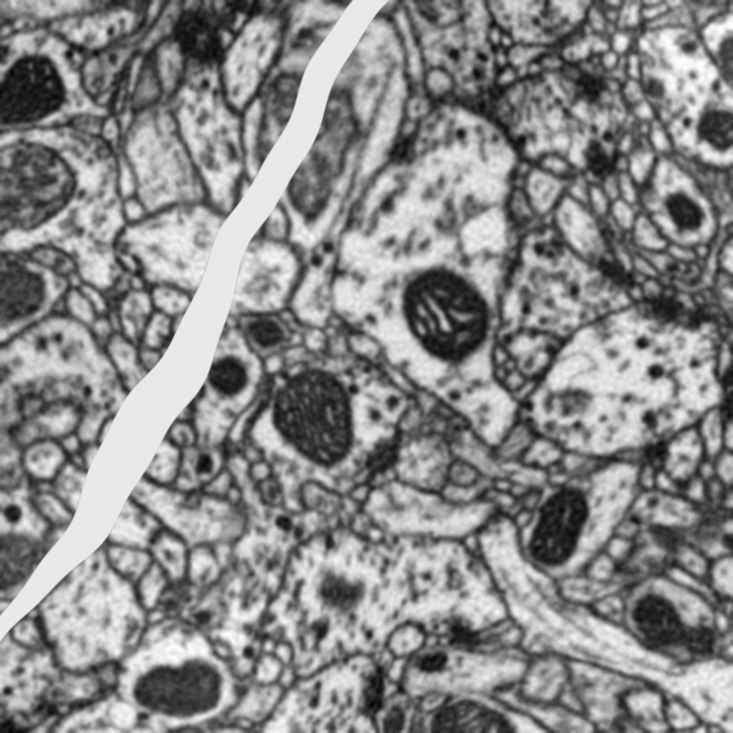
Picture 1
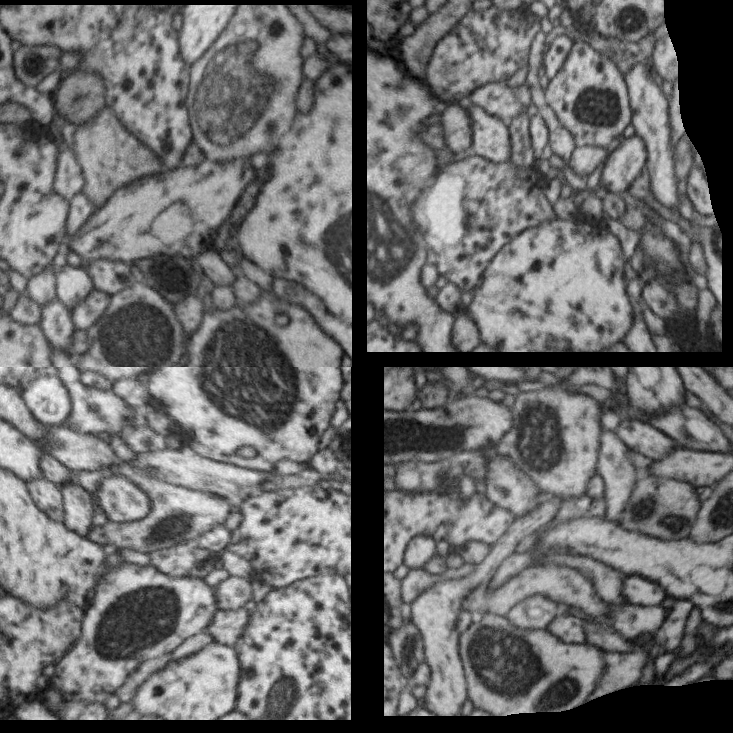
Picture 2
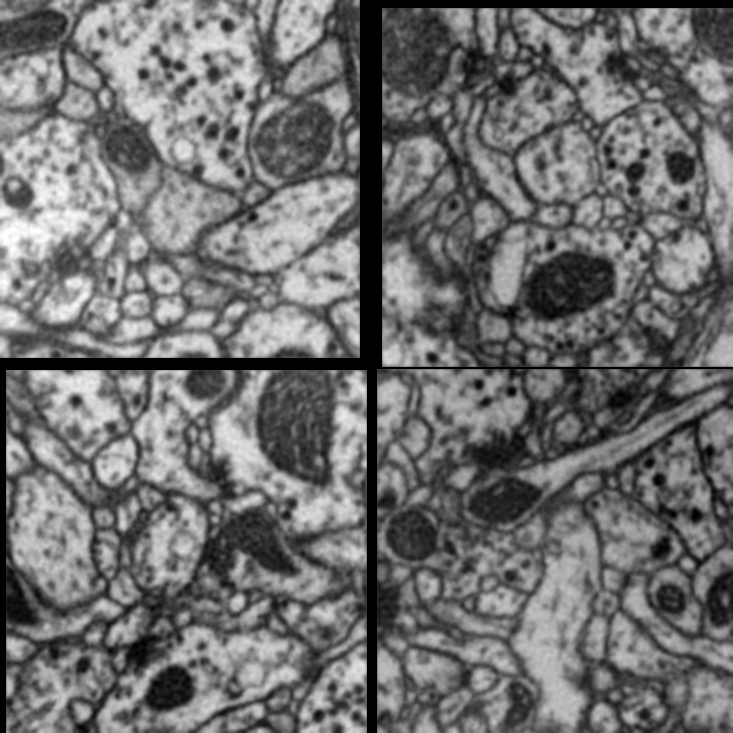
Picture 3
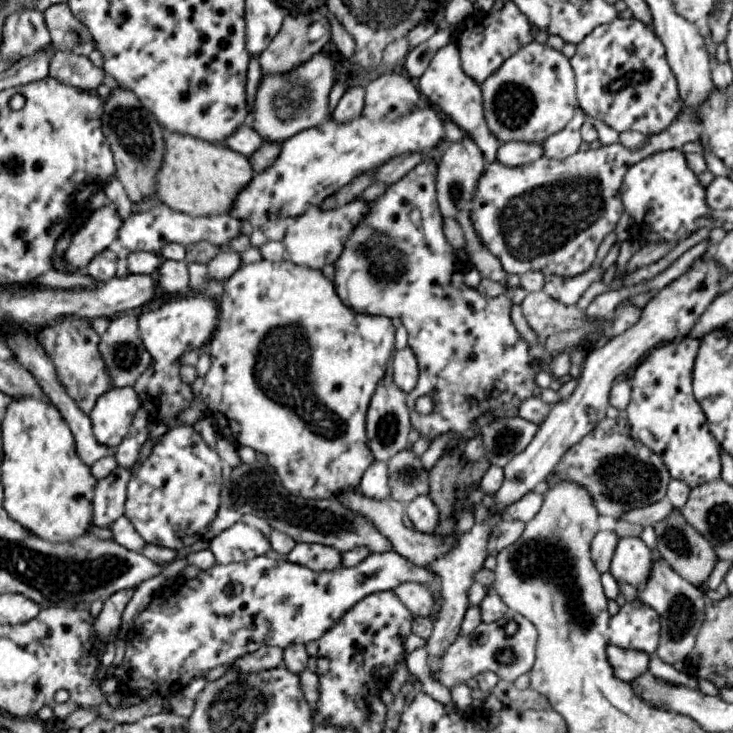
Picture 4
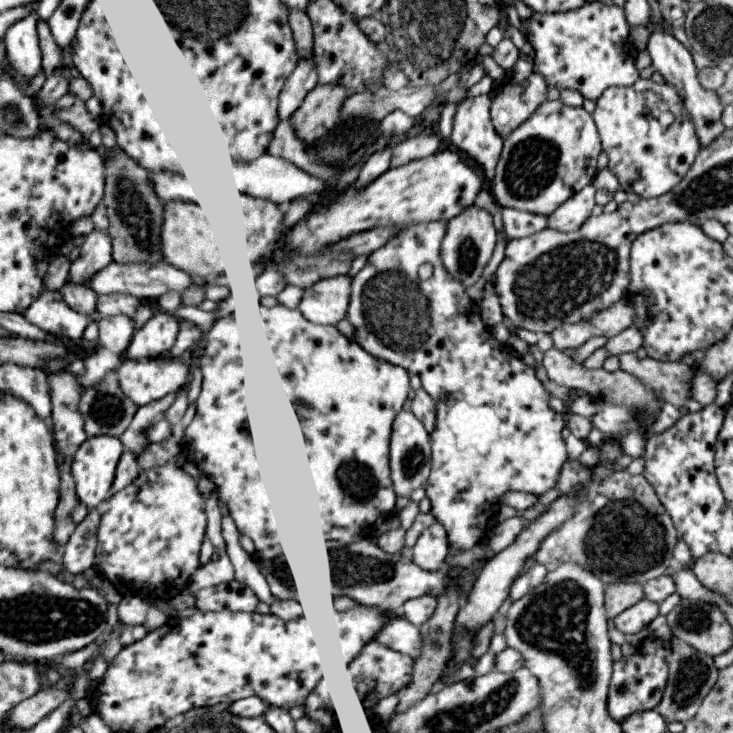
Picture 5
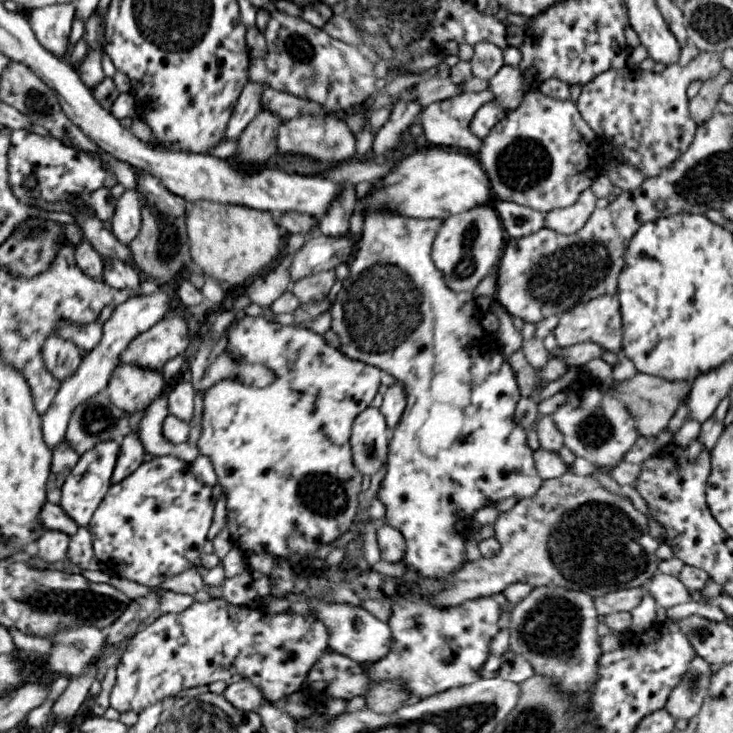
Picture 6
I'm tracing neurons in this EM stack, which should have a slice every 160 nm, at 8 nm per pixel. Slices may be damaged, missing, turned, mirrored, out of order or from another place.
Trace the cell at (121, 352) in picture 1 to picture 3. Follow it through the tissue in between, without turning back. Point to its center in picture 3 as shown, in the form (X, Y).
(103, 314)

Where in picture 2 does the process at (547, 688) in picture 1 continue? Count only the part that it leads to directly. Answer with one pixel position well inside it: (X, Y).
(534, 613)

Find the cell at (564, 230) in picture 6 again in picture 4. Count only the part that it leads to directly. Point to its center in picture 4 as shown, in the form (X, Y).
(563, 144)

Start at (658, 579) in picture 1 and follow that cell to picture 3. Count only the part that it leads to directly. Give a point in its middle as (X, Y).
(669, 589)

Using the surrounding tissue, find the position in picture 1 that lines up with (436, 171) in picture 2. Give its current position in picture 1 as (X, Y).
(508, 244)

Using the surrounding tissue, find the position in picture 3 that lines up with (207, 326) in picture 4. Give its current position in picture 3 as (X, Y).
(214, 377)

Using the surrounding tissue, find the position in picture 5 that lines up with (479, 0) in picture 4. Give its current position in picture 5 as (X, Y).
(513, 56)

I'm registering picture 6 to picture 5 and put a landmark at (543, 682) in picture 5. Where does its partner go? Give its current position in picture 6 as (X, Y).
(540, 691)

